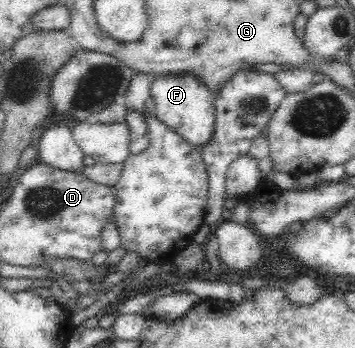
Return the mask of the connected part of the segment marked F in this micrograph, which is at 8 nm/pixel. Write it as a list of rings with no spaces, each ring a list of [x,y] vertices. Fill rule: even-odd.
[[[161,75],[153,80],[149,96],[155,102],[158,121],[179,133],[190,145],[199,149],[207,145],[215,129],[214,94],[203,80],[193,75]]]

